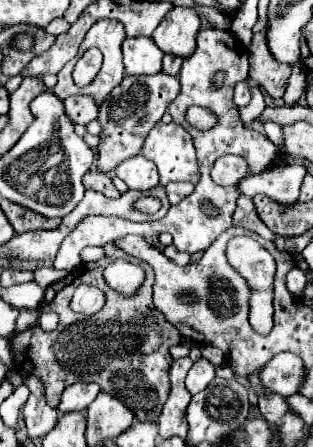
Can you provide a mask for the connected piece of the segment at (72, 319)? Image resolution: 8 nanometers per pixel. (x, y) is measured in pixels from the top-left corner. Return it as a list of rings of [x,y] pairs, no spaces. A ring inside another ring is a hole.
[[[78,266],[62,282],[48,286],[46,296],[36,312],[38,316],[56,312],[58,328],[46,332],[38,328],[38,322],[30,326],[24,332],[28,346],[18,358],[16,370],[22,374],[32,374],[44,384],[44,398],[50,408],[58,408],[60,394],[66,386],[74,382],[96,382],[106,394],[120,398],[140,422],[156,422],[170,392],[168,368],[172,364],[172,358],[168,354],[168,348],[180,344],[182,338],[176,328],[170,328],[170,324],[160,318],[158,312],[152,314],[152,286],[154,272],[150,268],[150,280],[144,280],[136,296],[126,300],[116,292],[110,292],[110,288],[102,284],[100,266]],[[80,284],[96,286],[106,294],[104,310],[92,316],[76,314],[70,310],[72,292]]]

